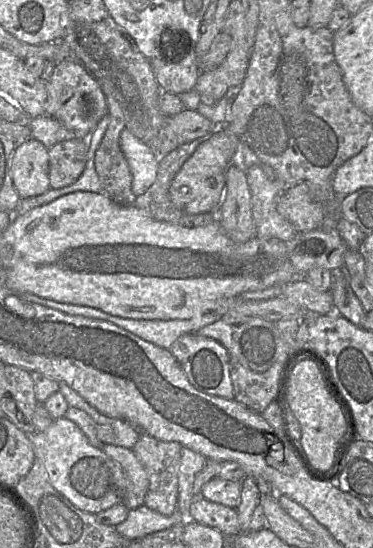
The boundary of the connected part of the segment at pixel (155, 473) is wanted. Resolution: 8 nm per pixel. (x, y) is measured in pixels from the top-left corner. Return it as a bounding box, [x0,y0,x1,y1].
[132,434,182,516]

